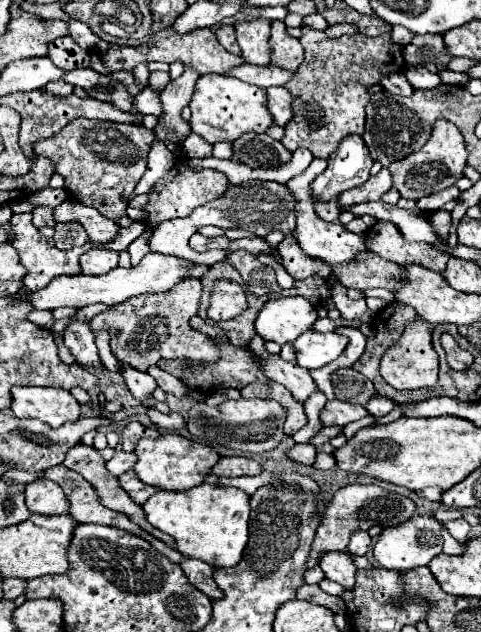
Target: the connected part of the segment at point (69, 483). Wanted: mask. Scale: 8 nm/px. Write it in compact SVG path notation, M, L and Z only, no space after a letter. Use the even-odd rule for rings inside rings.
M54 466L54 468L50 468L48 472L46 472L46 478L50 478L50 480L54 480L58 486L62 486L64 488L64 494L66 494L66 498L68 498L68 502L70 502L70 510L68 510L68 516L70 518L74 518L78 524L104 524L104 526L116 526L116 528L120 528L120 530L126 530L126 532L132 532L132 534L136 534L136 536L140 536L140 538L144 538L144 540L148 540L152 546L156 546L156 550L158 552L162 552L166 558L170 558L170 560L174 560L176 564L184 558L182 554L178 554L178 550L174 550L172 546L168 546L168 544L164 544L162 540L158 540L158 538L154 538L152 534L148 534L148 532L144 532L138 524L134 524L126 514L120 514L120 512L114 512L114 510L108 510L108 508L104 508L102 504L100 504L100 500L98 500L98 496L96 496L96 492L94 492L94 488L78 474L78 472L74 472L74 470L68 470L66 466Z

